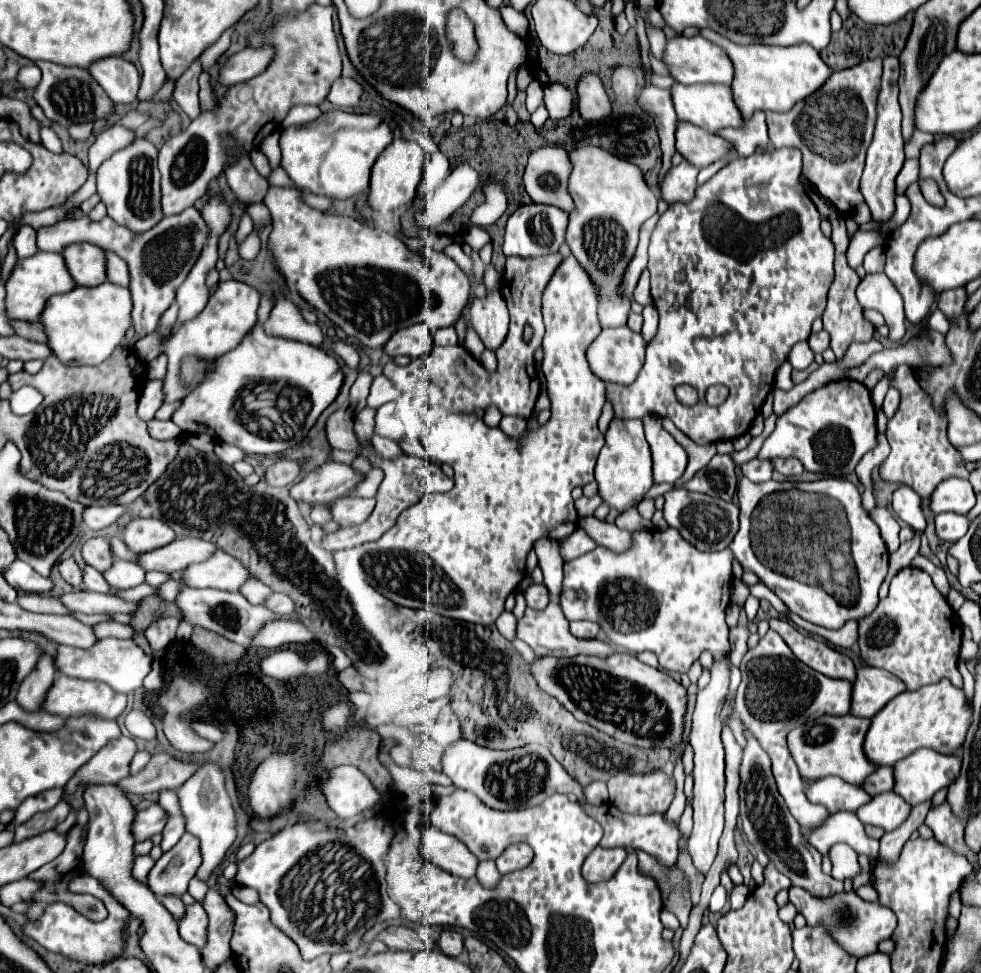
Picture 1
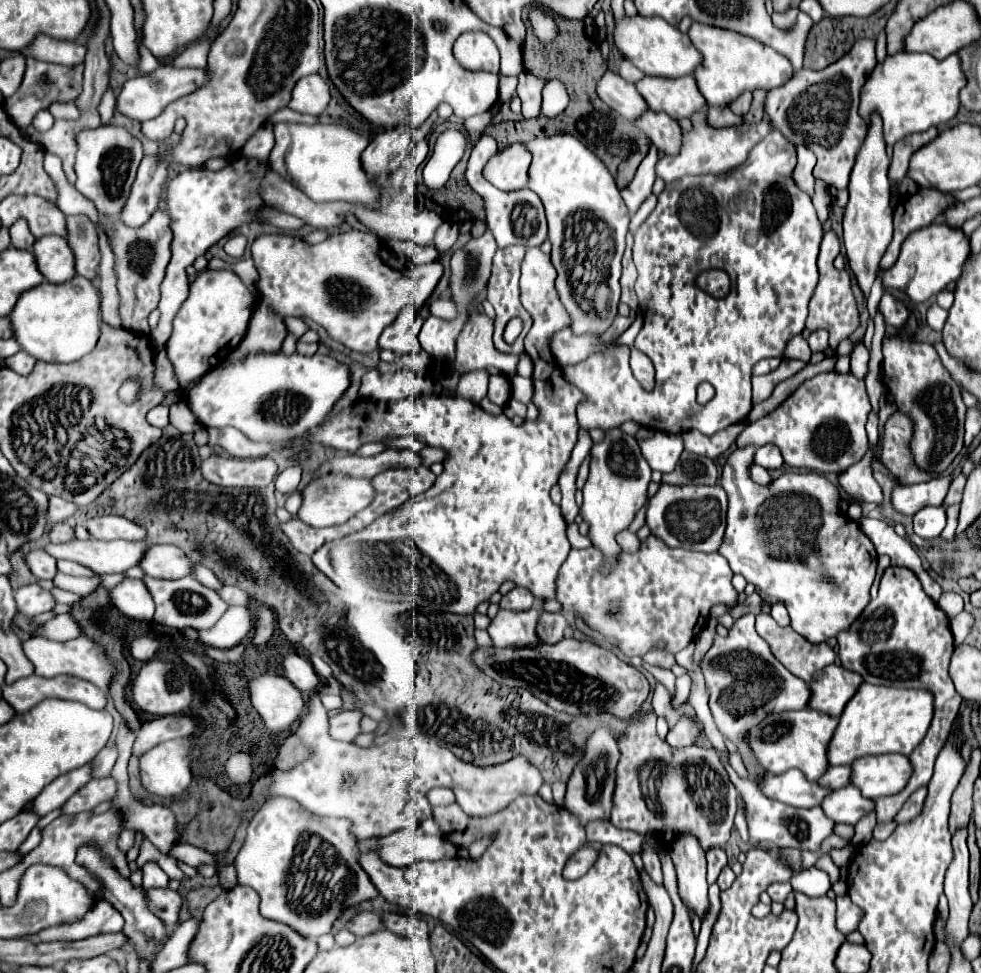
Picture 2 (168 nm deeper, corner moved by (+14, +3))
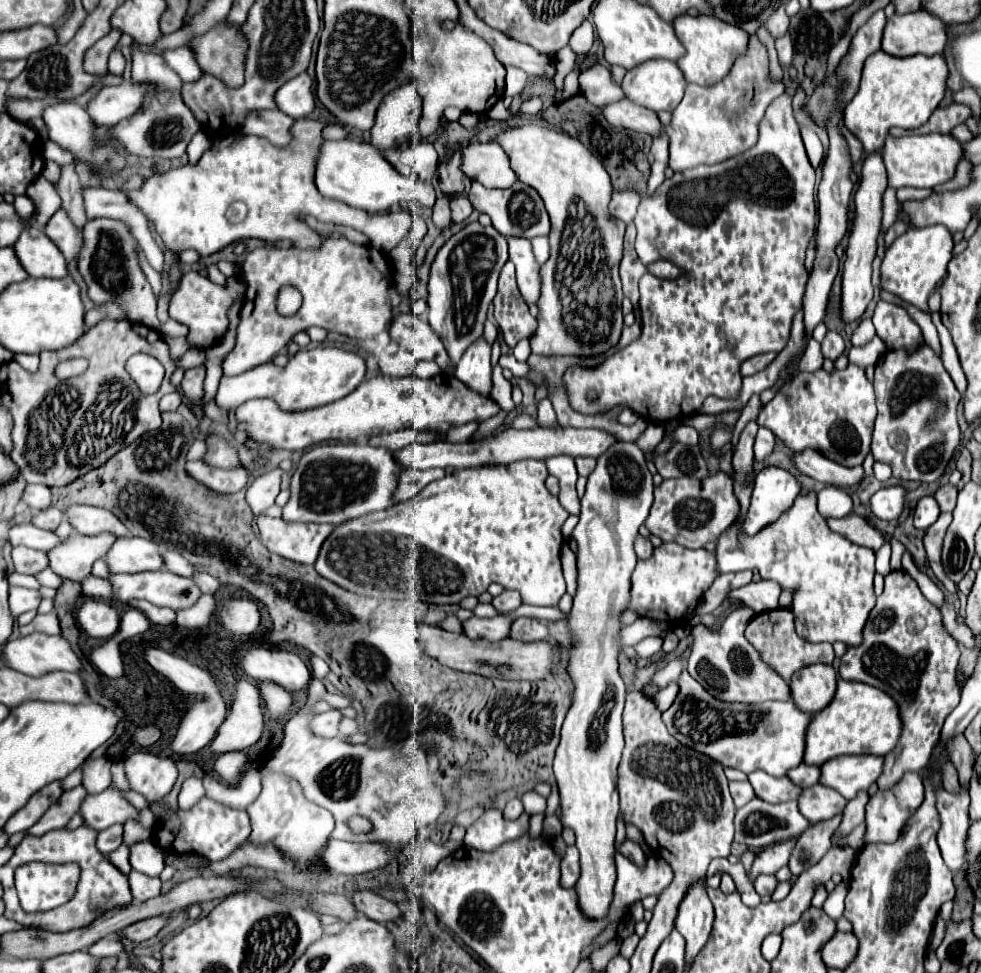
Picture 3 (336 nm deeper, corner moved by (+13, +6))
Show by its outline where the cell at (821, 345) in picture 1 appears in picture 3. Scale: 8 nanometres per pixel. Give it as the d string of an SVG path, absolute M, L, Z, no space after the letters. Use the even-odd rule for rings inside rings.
M828 332L826 338L822 340L822 354L830 360L836 360L844 352L844 340L836 332Z

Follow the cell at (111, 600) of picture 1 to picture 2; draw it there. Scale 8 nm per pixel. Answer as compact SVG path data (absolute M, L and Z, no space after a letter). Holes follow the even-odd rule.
M31 583L31 585L23 585L15 591L15 603L17 603L17 611L25 613L25 615L37 615L37 613L45 613L51 611L51 607L55 605L53 597L49 591L41 589L39 585Z

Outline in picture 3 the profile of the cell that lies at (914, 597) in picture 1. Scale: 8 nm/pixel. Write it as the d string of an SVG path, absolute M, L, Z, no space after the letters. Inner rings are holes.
M894 570L894 572L886 574L884 592L878 596L878 602L868 616L862 636L864 636L864 640L860 646L846 648L846 654L842 656L842 664L840 664L838 672L840 672L840 678L844 678L844 680L856 680L856 682L864 682L864 684L884 690L900 706L900 714L902 714L902 722L904 722L902 742L898 742L898 750L894 750L894 754L886 756L886 766L884 766L882 778L878 780L878 788L888 790L888 788L896 786L906 772L922 772L928 766L932 750L940 740L940 730L942 730L944 718L960 702L960 688L956 682L960 646L946 630L940 610L924 598L924 594L916 586L914 578L910 578L910 574L906 574L904 570Z

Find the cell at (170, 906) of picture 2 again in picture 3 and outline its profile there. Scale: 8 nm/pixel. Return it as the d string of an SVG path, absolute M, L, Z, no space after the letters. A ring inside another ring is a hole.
M132 870L128 874L128 882L130 882L130 890L132 890L132 896L136 902L146 902L146 900L162 894L160 878L150 878L150 876L144 876L144 874Z

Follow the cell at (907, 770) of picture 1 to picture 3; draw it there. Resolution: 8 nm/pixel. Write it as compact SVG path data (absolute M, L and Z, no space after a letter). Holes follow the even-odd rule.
M838 756L822 764L822 782L852 800L860 790L868 790L882 776L882 756Z

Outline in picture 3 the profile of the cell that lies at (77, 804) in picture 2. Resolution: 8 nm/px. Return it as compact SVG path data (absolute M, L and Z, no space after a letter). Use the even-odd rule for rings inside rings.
M76 786L76 788L72 788L72 790L66 790L66 792L60 796L60 800L46 810L46 814L40 818L40 822L34 824L34 826L28 830L28 834L40 836L40 834L46 834L46 832L50 832L50 830L54 830L54 828L66 826L66 824L70 822L70 818L72 818L74 814L78 814L78 810L80 810L82 802L86 800L86 796L88 796L88 792L86 792L84 786Z

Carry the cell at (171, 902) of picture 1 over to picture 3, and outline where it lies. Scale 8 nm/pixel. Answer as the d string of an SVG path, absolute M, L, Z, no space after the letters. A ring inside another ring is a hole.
M152 842L134 844L130 846L130 864L146 876L160 876L164 870L164 850Z

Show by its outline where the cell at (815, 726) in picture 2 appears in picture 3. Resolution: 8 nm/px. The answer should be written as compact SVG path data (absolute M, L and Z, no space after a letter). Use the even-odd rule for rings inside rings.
M686 670L678 684L680 694L662 714L662 720L668 732L684 746L704 752L724 766L740 768L746 774L762 768L772 776L786 776L792 768L804 762L806 732L812 722L812 714L798 710L792 700L762 702L754 706L718 702Z

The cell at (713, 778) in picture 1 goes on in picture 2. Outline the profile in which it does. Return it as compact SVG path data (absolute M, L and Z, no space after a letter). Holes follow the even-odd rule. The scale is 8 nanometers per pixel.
M681 837L677 843L669 845L669 855L675 863L677 871L677 887L681 899L693 915L705 919L709 911L709 897L707 897L707 881L705 881L705 853L699 847L695 837Z

